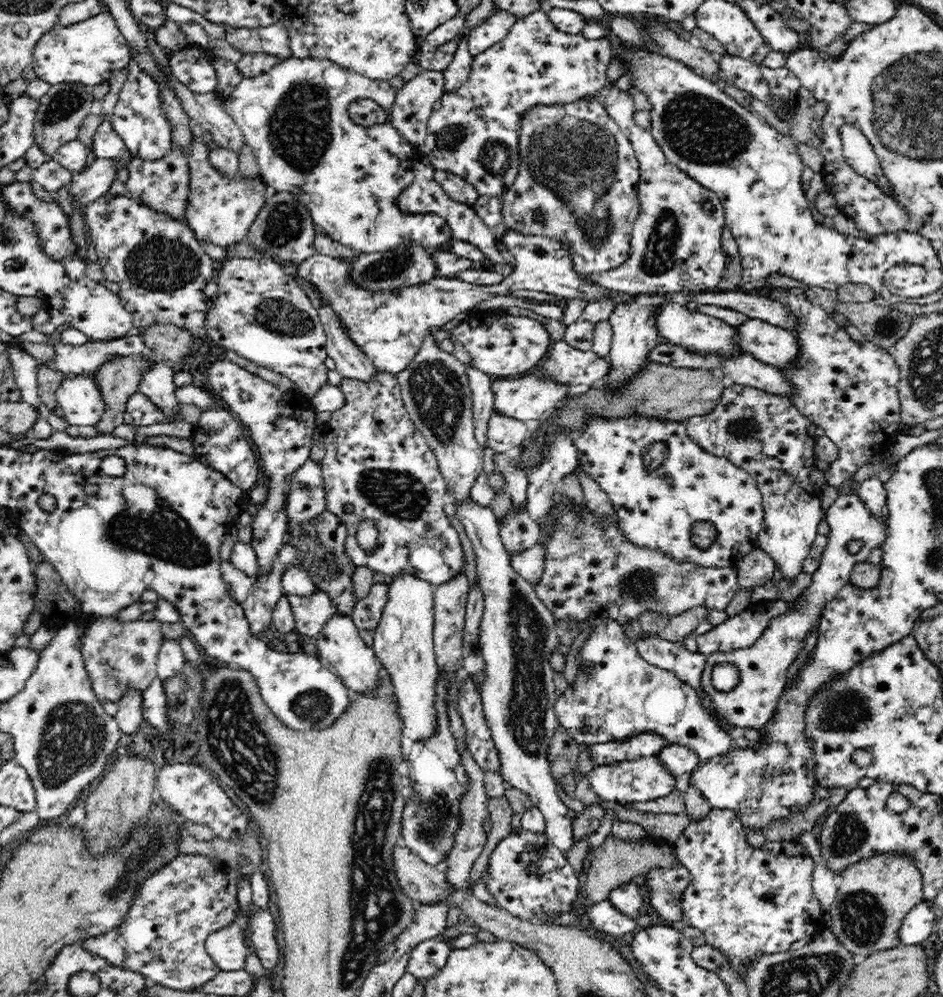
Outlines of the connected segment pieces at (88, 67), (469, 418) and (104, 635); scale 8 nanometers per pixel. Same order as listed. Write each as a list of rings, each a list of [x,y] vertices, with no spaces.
[[[108,10],[78,21],[66,28],[56,26],[42,35],[35,44],[31,63],[38,79],[57,87],[58,83],[82,83],[83,87],[93,87],[108,82],[114,71],[120,70],[130,62],[130,49],[127,40],[117,27],[115,17]]]
[[[428,332],[422,340],[422,346],[418,348],[418,354],[412,359],[408,368],[397,375],[397,380],[403,405],[409,417],[436,455],[439,471],[447,484],[447,492],[454,498],[454,504],[466,502],[466,498],[471,496],[470,488],[474,486],[478,474],[483,472],[484,453],[474,434],[473,392],[465,366],[453,354],[444,352],[436,342],[436,335]]]
[[[145,616],[136,622],[119,622],[115,617],[97,617],[94,622],[84,628],[86,632],[85,640],[82,643],[82,653],[85,656],[85,669],[91,680],[97,699],[104,702],[117,703],[128,688],[138,688],[142,692],[150,686],[151,680],[157,677],[157,657],[165,642],[162,635],[160,622]]]

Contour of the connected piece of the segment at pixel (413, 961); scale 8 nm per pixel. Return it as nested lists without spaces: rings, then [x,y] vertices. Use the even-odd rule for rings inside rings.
[[[430,938],[416,945],[410,954],[407,971],[417,980],[426,981],[446,964],[451,947],[440,938]]]

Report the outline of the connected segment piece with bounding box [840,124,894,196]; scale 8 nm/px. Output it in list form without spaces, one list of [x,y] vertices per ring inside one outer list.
[[[844,124],[840,133],[844,160],[848,167],[852,168],[856,174],[866,177],[870,182],[876,183],[884,194],[892,196],[894,187],[884,176],[872,143],[854,125]]]

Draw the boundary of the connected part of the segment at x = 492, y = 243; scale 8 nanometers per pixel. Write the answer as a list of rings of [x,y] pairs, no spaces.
[[[422,157],[417,158],[416,164],[413,166],[414,178],[406,190],[396,196],[396,205],[404,211],[404,213],[434,213],[441,216],[452,230],[454,240],[460,240],[477,246],[492,262],[493,270],[499,272],[503,277],[510,276],[514,272],[514,268],[504,263],[502,253],[498,250],[498,238],[493,236],[492,230],[484,224],[483,220],[477,215],[477,212],[470,205],[465,205],[452,200],[446,191],[435,181],[434,174],[436,172],[434,166]]]

